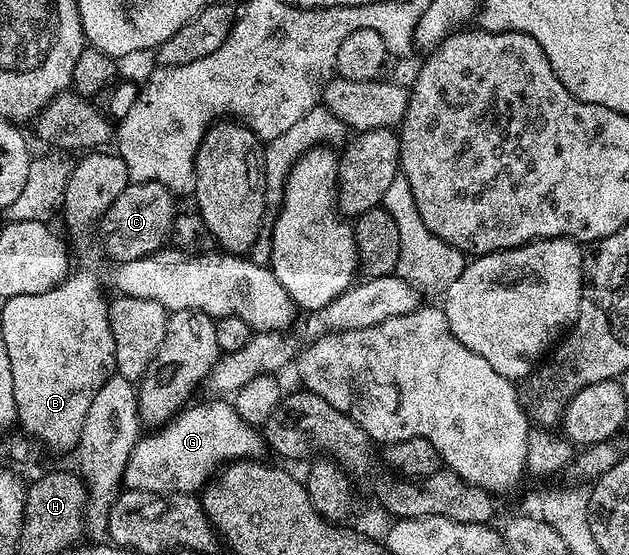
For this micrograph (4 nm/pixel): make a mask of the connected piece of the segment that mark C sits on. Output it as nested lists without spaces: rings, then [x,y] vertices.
[[[157,182],[128,183],[125,190],[109,206],[103,215],[102,251],[115,259],[116,265],[133,262],[137,258],[145,258],[149,254],[160,251],[168,243],[171,234],[171,224],[177,215],[175,209],[176,197],[164,184]]]

